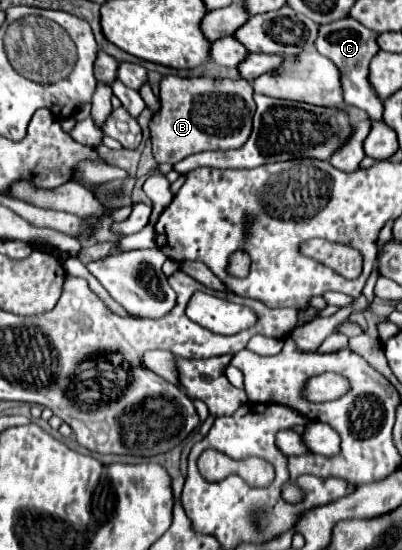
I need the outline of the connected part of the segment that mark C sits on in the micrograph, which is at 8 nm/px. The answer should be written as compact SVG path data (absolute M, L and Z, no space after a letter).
M344 17L344 19L332 21L328 25L320 25L314 47L318 53L328 57L340 69L344 101L348 105L356 105L356 107L364 109L374 121L382 121L382 101L374 95L372 87L368 85L368 63L378 53L376 35L378 33L372 33L370 29L366 29L352 17Z

